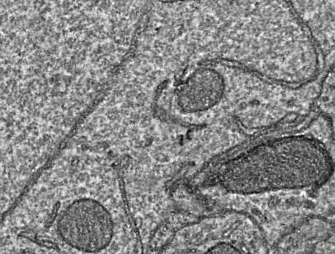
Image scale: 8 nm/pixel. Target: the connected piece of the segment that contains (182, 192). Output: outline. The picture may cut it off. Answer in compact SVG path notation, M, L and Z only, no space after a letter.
M186 181L174 184L171 197L176 205L176 210L183 211L199 218L213 216L223 212L214 200L201 195L198 190L190 188Z

